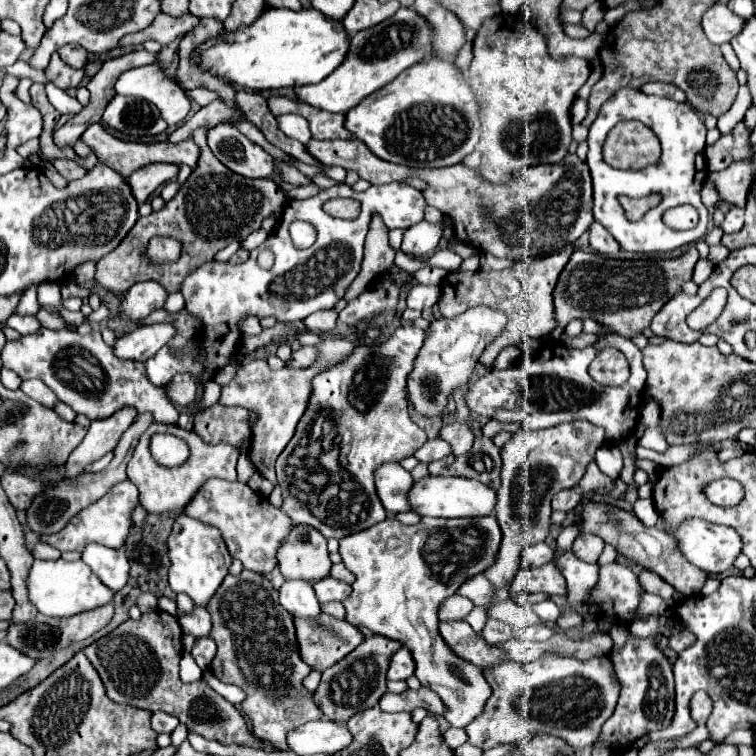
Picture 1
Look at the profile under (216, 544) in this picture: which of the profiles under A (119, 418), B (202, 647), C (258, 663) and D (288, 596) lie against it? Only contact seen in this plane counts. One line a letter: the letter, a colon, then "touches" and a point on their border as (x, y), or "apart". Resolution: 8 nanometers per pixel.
A: apart
B: apart
C: touches (216, 590)
D: apart

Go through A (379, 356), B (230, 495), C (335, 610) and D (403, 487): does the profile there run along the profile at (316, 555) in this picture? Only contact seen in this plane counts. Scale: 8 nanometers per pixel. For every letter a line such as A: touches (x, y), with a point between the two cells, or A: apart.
A: touches (313, 527)
B: touches (280, 544)
C: apart
D: apart

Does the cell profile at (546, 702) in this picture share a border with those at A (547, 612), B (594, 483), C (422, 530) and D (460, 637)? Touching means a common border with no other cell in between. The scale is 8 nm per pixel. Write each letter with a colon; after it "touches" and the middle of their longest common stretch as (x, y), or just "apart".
A: apart
B: apart
C: touches (486, 702)
D: touches (496, 664)

